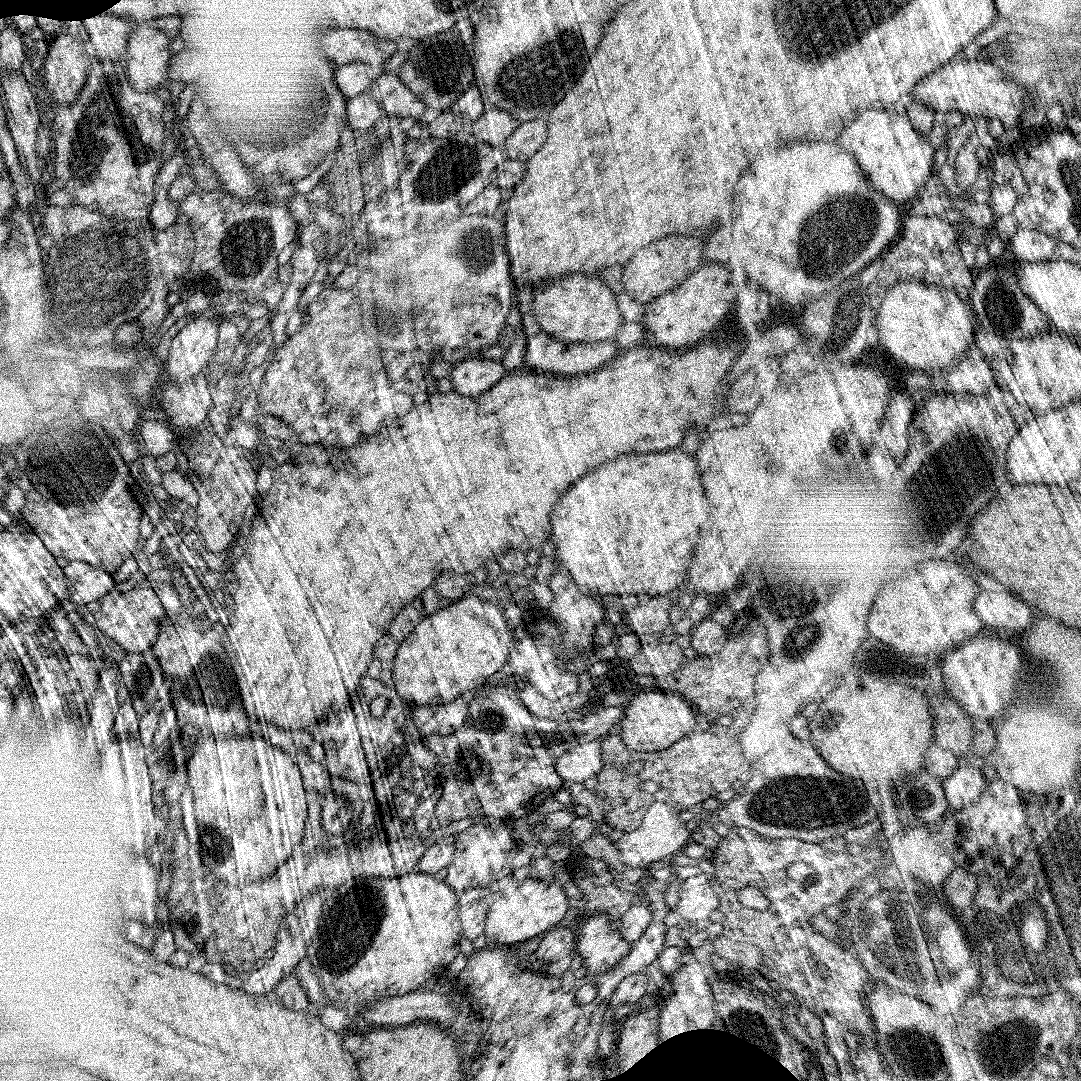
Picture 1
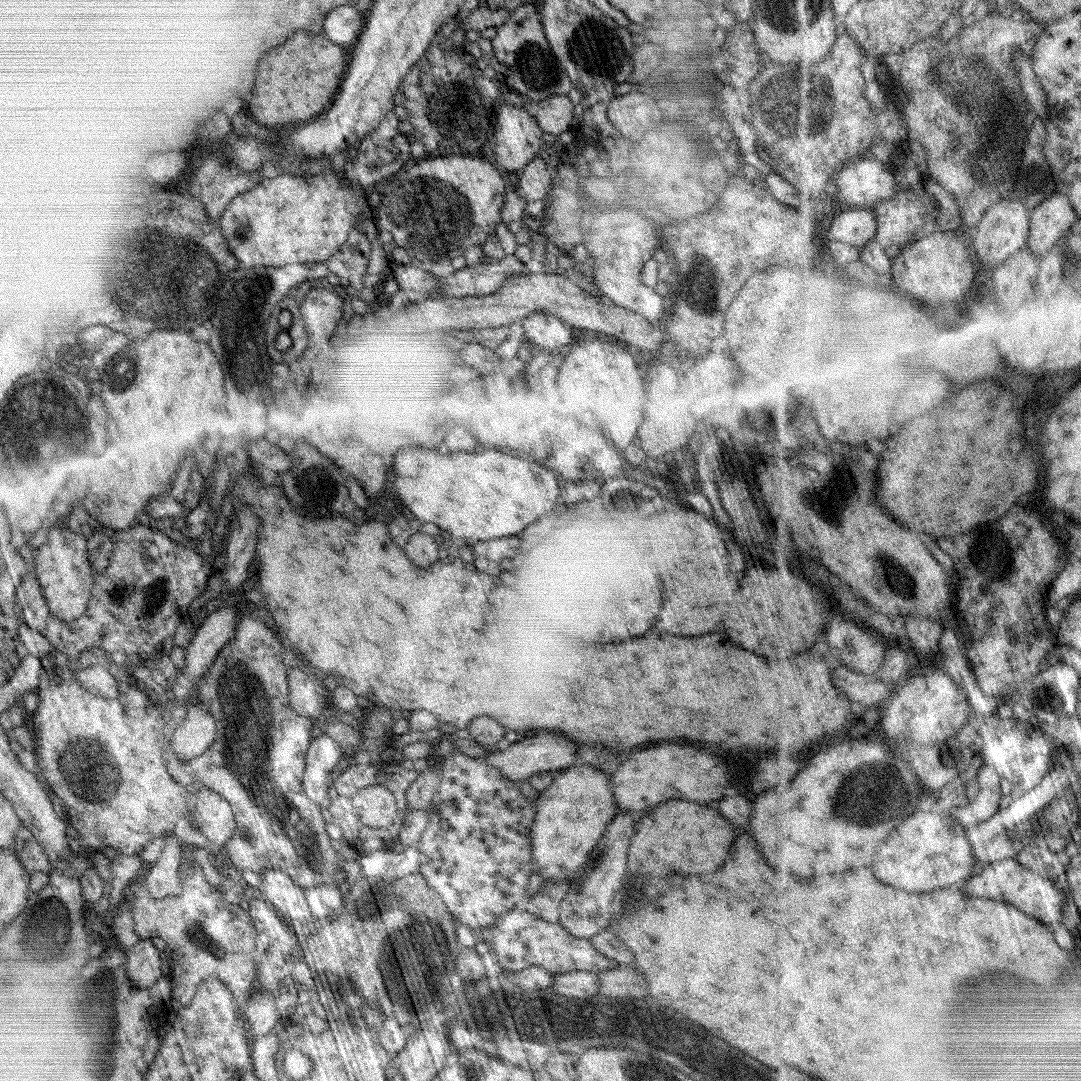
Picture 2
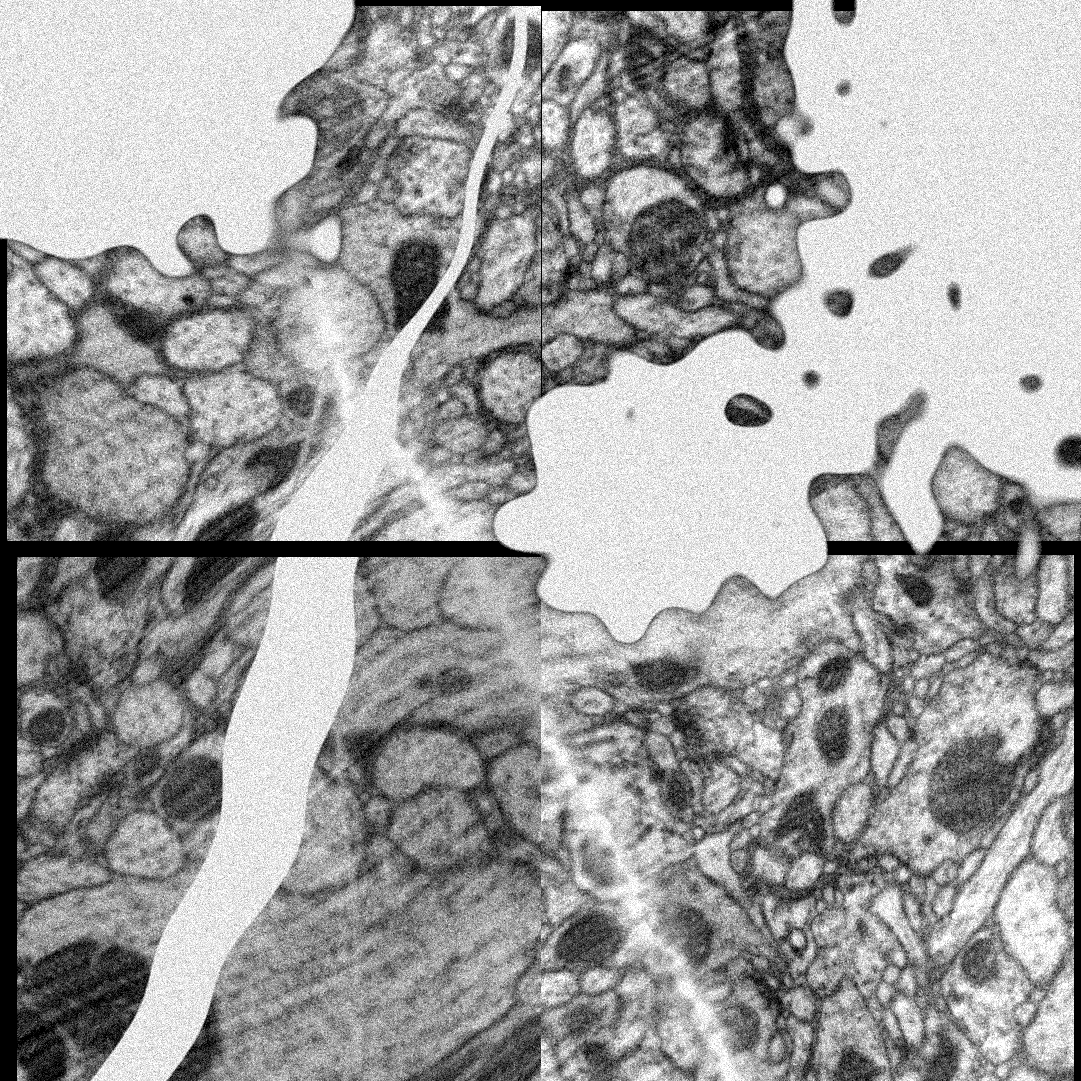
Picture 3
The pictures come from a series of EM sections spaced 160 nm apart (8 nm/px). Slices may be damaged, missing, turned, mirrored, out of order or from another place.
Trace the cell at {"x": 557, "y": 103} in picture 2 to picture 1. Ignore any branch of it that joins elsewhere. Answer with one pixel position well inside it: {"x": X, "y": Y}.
{"x": 630, "y": 923}

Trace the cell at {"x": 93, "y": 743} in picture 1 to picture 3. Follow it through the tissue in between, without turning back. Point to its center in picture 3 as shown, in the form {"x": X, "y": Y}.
{"x": 1056, "y": 573}

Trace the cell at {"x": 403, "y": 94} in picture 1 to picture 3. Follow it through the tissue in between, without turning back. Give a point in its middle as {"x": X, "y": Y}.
{"x": 681, "y": 1041}

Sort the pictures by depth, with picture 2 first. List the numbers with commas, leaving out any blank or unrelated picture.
2, 3, 1

